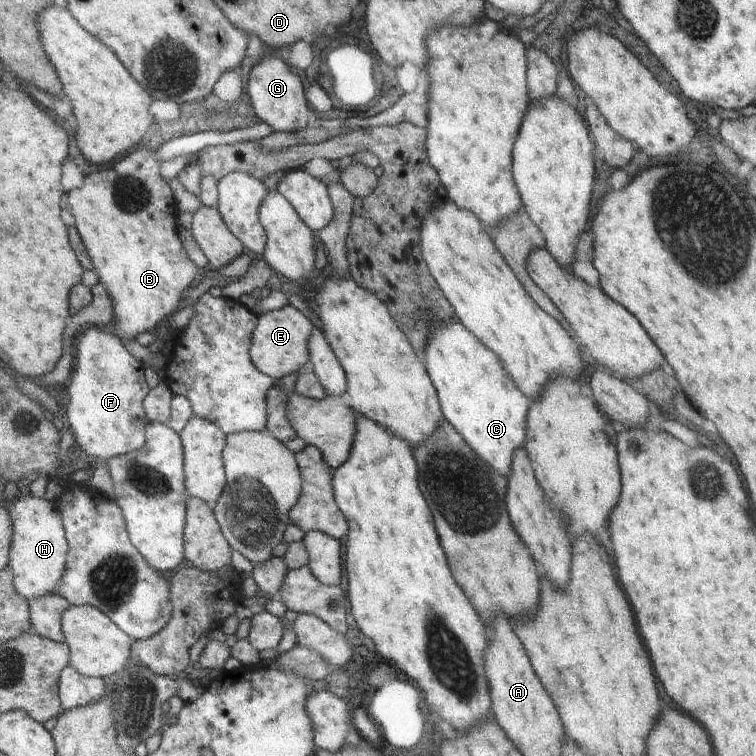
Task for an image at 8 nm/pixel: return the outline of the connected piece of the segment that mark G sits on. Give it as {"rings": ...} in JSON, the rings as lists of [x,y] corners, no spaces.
{"rings":[[[280,58],[260,60],[250,72],[247,91],[256,116],[274,132],[300,132],[308,126],[310,116],[302,82]]]}

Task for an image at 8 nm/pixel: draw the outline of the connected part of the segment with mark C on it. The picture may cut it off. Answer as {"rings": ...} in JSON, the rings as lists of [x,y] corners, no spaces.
{"rings":[[[450,320],[448,324],[438,324],[438,328],[432,330],[428,340],[430,342],[426,343],[421,356],[436,386],[444,418],[463,436],[474,452],[482,457],[482,461],[486,461],[497,473],[508,478],[508,473],[512,470],[514,451],[522,447],[525,442],[525,420],[532,406],[530,400],[503,367],[499,356],[480,342],[470,330],[466,330],[458,320]]]}

